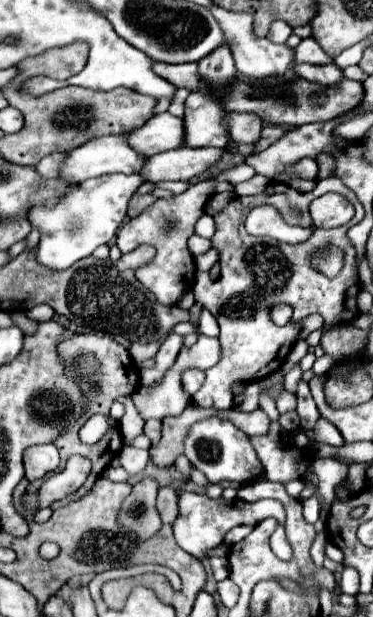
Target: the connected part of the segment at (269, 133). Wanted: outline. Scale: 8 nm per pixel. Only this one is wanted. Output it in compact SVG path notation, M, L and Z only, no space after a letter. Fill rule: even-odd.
M266 125L264 129L262 129L262 137L260 137L260 141L258 141L258 145L256 145L256 153L258 151L262 151L262 149L266 149L266 147L270 147L278 137L282 137L286 133L286 127L280 127L280 125Z

